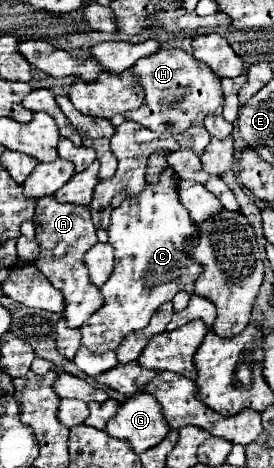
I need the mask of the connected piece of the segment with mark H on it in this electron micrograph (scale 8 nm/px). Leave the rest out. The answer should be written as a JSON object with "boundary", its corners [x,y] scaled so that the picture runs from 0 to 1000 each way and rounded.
{"boundary":[[[580,103],[551,120],[522,120],[485,154],[529,184],[529,222],[515,235],[456,244],[456,256],[500,261],[558,282],[675,282],[697,269],[734,269],[755,244],[814,239],[807,167],[770,154],[755,137],[734,137],[697,115],[653,103]]]}

